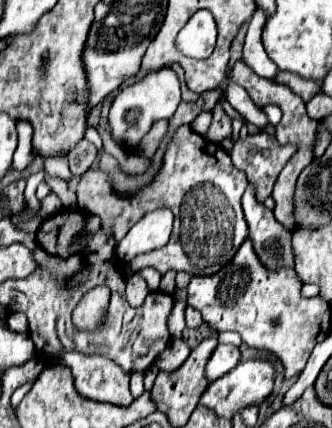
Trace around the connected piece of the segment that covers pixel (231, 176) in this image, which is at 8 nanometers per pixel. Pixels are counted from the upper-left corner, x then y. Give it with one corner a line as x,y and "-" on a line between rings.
182,125
174,139
168,143
164,165
156,179
140,189
134,197
120,197
112,193
106,173
92,169
82,175
78,183
78,207
102,217
106,229
112,229
116,241
128,233
128,229
142,219
148,211
168,207
174,213
174,231
168,241
158,251
138,255
130,261
134,271
142,267
154,267
160,273
166,271
188,271
190,275
212,275
222,265
226,265
238,245
248,237
248,227
242,215
242,191
246,191
248,181
244,171
238,171
230,155
216,143
210,143
190,125

